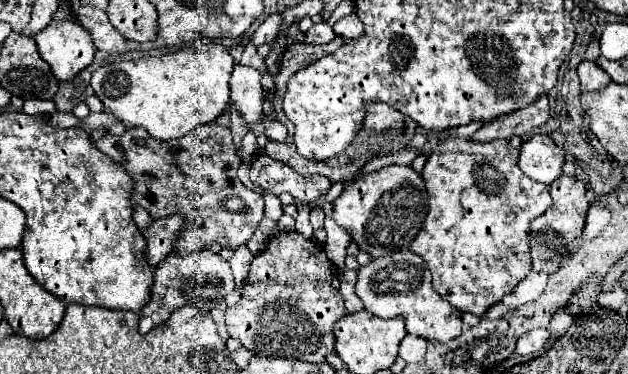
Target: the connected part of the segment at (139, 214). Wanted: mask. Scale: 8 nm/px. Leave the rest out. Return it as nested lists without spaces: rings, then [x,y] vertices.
[[[135,206],[133,218],[140,231],[143,231],[152,222],[151,216],[141,206]]]

